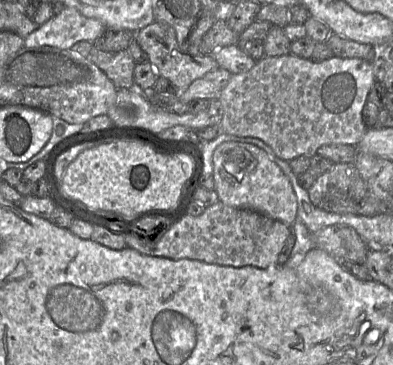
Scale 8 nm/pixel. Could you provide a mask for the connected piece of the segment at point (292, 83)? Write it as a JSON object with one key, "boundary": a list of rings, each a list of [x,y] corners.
{"boundary":[[[293,54],[281,56],[263,56],[257,60],[256,64],[248,71],[239,74],[232,74],[225,87],[220,91],[218,99],[222,106],[222,117],[219,123],[219,134],[225,133],[240,137],[258,138],[267,144],[274,154],[287,162],[299,156],[313,157],[321,146],[331,144],[345,144],[356,146],[368,128],[362,120],[362,109],[367,102],[368,93],[372,85],[376,82],[372,61],[360,58],[341,58],[332,56],[324,61],[315,61],[310,58],[301,58]]]}

